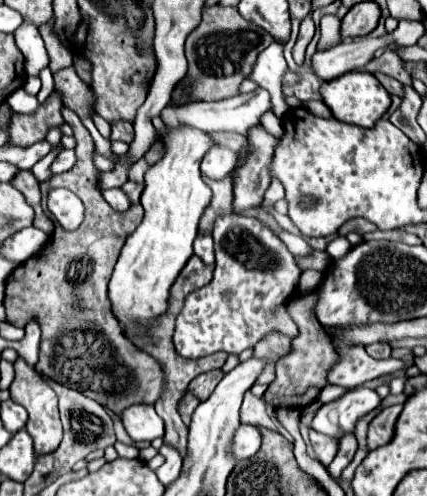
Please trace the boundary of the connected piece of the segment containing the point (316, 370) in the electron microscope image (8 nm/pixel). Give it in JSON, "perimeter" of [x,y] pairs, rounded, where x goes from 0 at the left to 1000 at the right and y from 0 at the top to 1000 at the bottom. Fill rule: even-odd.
{"perimeter":[[[745,591],[714,593],[696,605],[686,605],[677,613],[677,633],[681,641],[696,649],[700,657],[700,677],[686,681],[681,690],[681,710],[672,718],[663,718],[649,734],[644,734],[644,766],[630,774],[630,786],[621,790],[621,810],[639,823],[658,823],[658,819],[719,819],[728,815],[742,794],[752,790],[752,782],[766,778],[766,746],[789,730],[789,714],[775,702],[775,694],[766,694],[766,685],[756,685],[756,657],[747,653],[747,645],[733,633],[733,613],[745,603]]]}

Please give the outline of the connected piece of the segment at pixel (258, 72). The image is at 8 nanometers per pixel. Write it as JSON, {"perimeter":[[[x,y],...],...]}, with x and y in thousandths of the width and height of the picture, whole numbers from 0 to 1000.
{"perimeter":[[[644,81],[635,93],[625,93],[607,109],[602,129],[583,153],[611,177],[625,177],[625,185],[635,185],[637,222],[653,238],[660,238],[677,222],[660,188],[667,141],[672,141],[672,125],[663,117],[663,89]]]}

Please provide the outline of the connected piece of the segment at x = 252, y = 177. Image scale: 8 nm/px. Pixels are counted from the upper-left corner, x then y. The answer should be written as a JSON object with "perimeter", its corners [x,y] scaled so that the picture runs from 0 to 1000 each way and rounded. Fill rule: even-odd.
{"perimeter":[[[611,250],[583,262],[578,282],[588,290],[588,315],[578,315],[578,323],[569,323],[569,331],[560,331],[546,347],[546,415],[555,431],[569,431],[569,423],[616,407],[616,391],[635,371],[635,315],[644,306],[644,290],[653,286],[653,278],[625,266]]]}

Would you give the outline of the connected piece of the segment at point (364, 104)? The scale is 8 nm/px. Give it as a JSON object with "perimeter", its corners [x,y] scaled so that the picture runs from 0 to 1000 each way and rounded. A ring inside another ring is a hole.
{"perimeter":[[[817,145],[813,153],[794,153],[794,161],[770,161],[752,173],[752,194],[766,218],[775,222],[780,238],[850,258],[869,258],[906,226],[916,210],[906,181],[864,145]]]}

